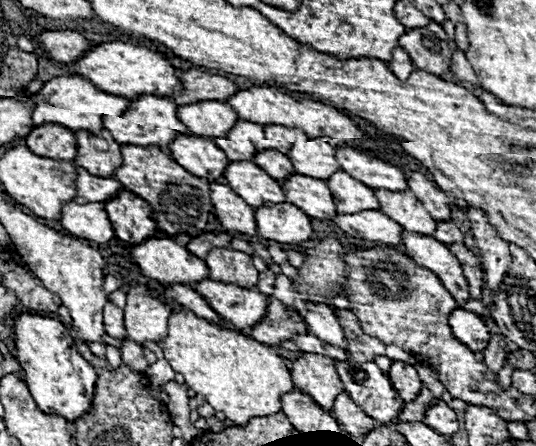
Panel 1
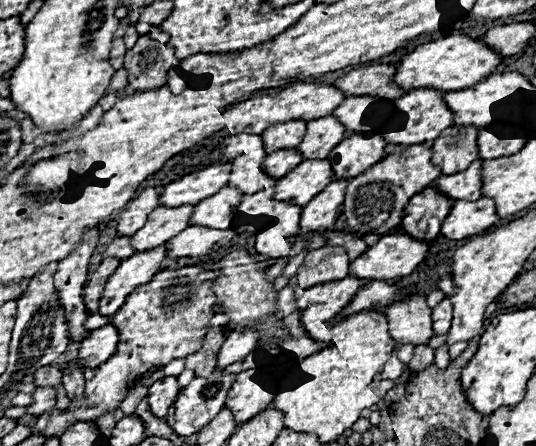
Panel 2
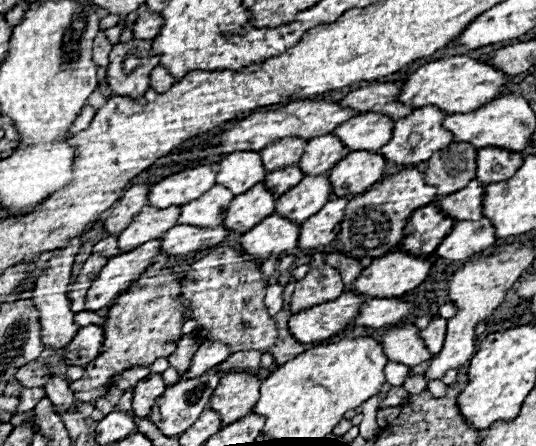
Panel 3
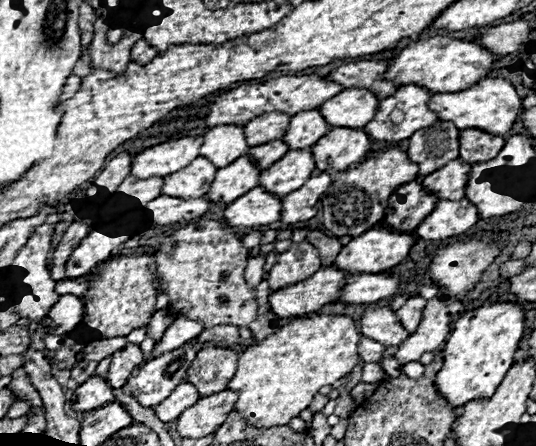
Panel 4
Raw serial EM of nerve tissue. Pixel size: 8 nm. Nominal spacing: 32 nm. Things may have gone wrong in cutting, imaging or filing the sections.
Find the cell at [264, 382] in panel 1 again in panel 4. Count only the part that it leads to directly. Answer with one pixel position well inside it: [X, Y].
[277, 379]

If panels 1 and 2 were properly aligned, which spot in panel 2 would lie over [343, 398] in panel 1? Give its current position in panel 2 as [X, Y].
[223, 415]

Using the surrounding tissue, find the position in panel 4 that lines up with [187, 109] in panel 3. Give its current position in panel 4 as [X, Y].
[170, 82]

